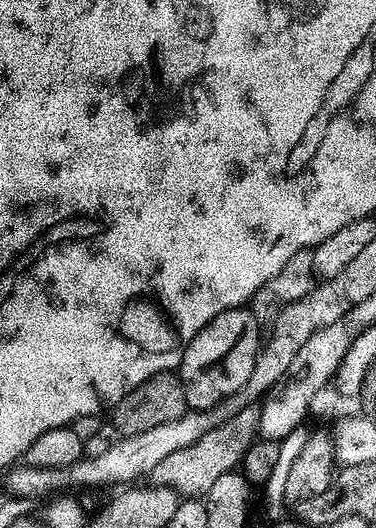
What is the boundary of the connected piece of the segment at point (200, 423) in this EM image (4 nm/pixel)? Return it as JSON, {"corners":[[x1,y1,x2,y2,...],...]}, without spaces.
{"corners":[[241,394,233,395,231,399,225,399,219,407,213,407,211,411,187,410,185,415,176,421,170,421,164,425,156,425,156,429,146,429,144,433,127,435,119,438,112,449,100,453,100,457,81,458,72,468,72,474,86,487,94,487,104,483,122,483,118,485,130,485,141,475,149,476,168,457,168,453,174,453,176,449,182,449,184,445,192,445,204,433,216,429,225,419,230,419,243,406,244,399]]}

